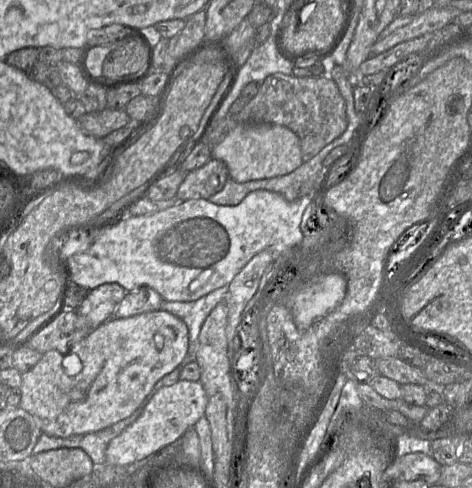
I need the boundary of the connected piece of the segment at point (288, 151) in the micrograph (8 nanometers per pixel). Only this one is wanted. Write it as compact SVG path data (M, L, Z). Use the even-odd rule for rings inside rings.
M239 124L211 150L211 158L223 161L234 181L243 183L286 175L304 161L299 137L289 128L277 124Z

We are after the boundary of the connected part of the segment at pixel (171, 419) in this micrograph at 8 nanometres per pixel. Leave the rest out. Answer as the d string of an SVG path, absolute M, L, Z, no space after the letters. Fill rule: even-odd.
M179 380L159 389L145 405L138 419L110 441L106 460L111 465L128 465L178 442L205 415L208 396L200 381Z

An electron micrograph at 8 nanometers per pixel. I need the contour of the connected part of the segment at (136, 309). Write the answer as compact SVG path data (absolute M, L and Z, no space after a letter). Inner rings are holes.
M151 287L130 291L118 305L114 317L128 318L161 309L164 299Z

